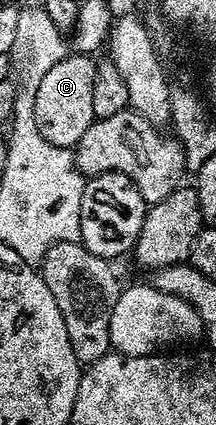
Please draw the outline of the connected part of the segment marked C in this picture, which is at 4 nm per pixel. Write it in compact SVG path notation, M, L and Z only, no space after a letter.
M69 53L59 60L39 81L39 89L35 89L35 121L39 124L39 133L51 141L51 145L59 145L70 149L76 148L79 137L87 133L93 124L91 100L95 93L97 80L97 63L88 54Z

